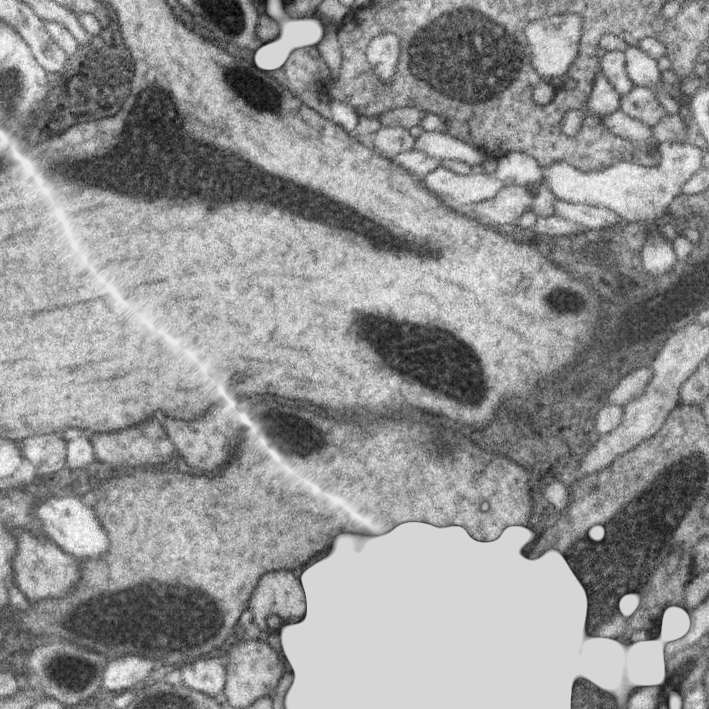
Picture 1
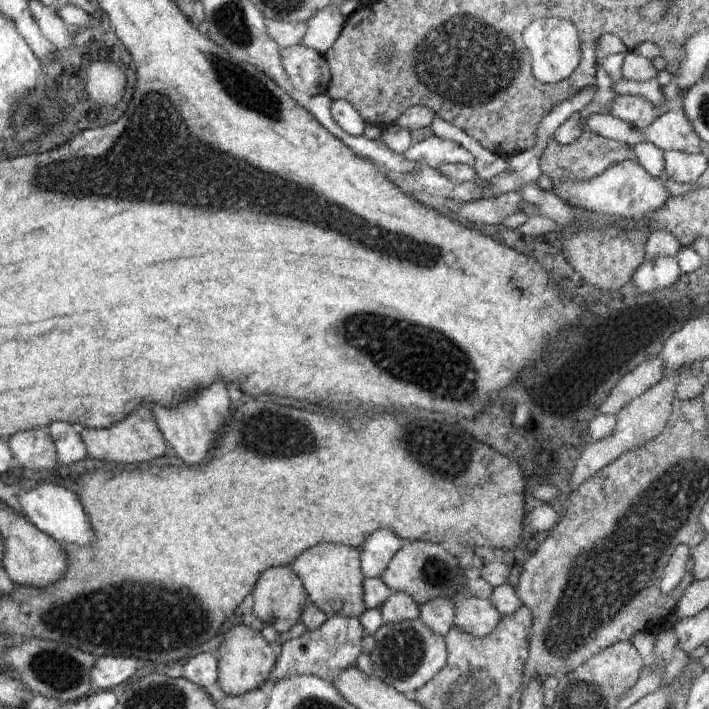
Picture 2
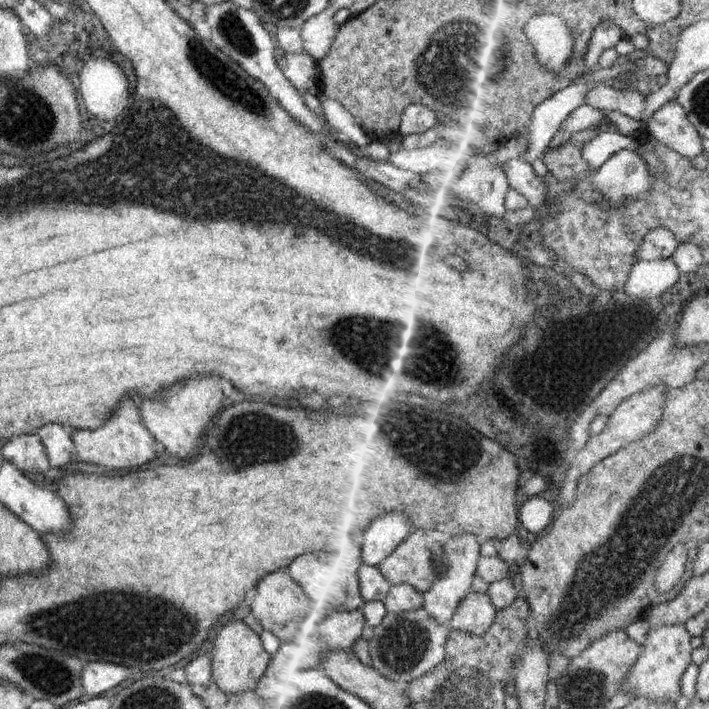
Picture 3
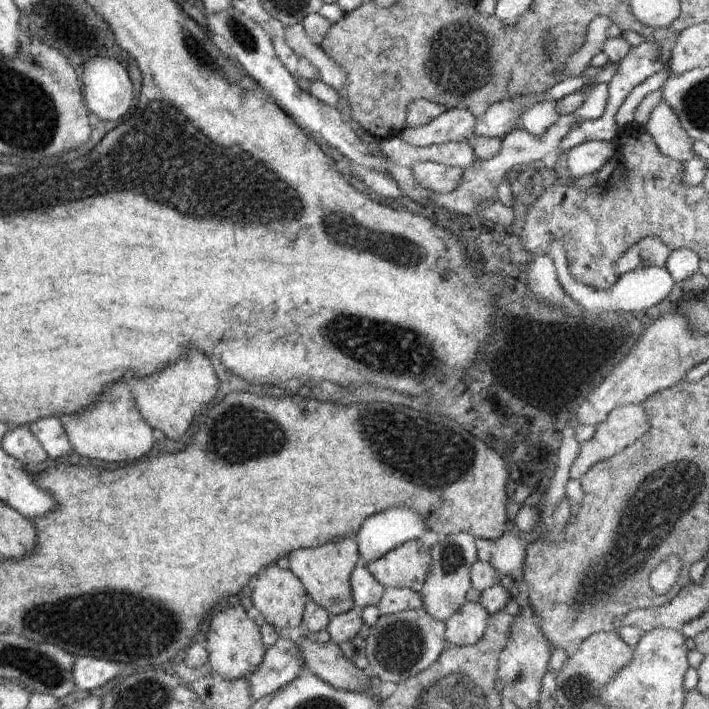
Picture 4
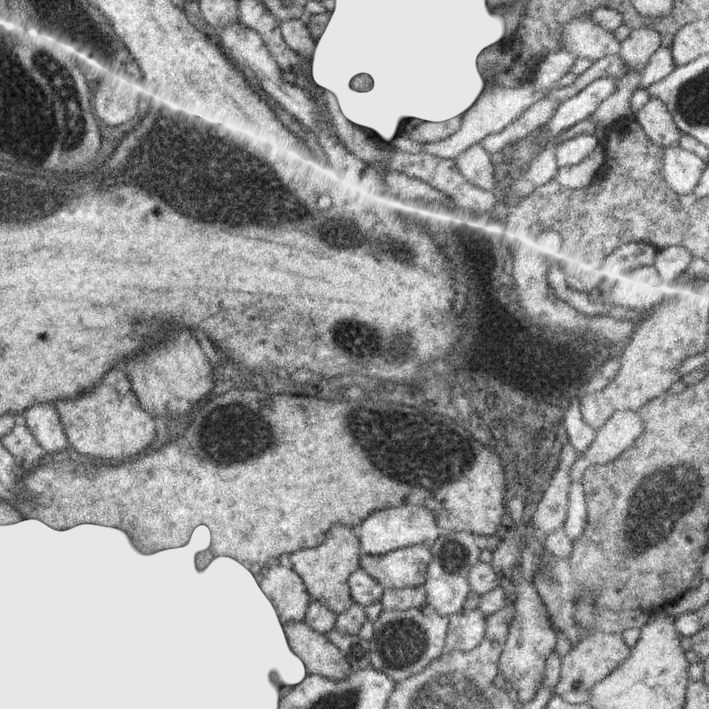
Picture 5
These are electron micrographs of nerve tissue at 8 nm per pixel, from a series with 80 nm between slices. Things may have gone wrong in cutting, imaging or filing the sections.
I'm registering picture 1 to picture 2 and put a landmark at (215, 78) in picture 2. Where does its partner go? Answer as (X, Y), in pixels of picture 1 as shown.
(212, 74)

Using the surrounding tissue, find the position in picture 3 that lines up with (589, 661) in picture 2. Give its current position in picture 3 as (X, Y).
(591, 656)

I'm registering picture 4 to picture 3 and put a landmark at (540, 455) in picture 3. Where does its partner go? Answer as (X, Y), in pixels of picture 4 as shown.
(538, 460)

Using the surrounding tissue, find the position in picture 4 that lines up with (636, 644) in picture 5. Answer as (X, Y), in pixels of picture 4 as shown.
(632, 642)

